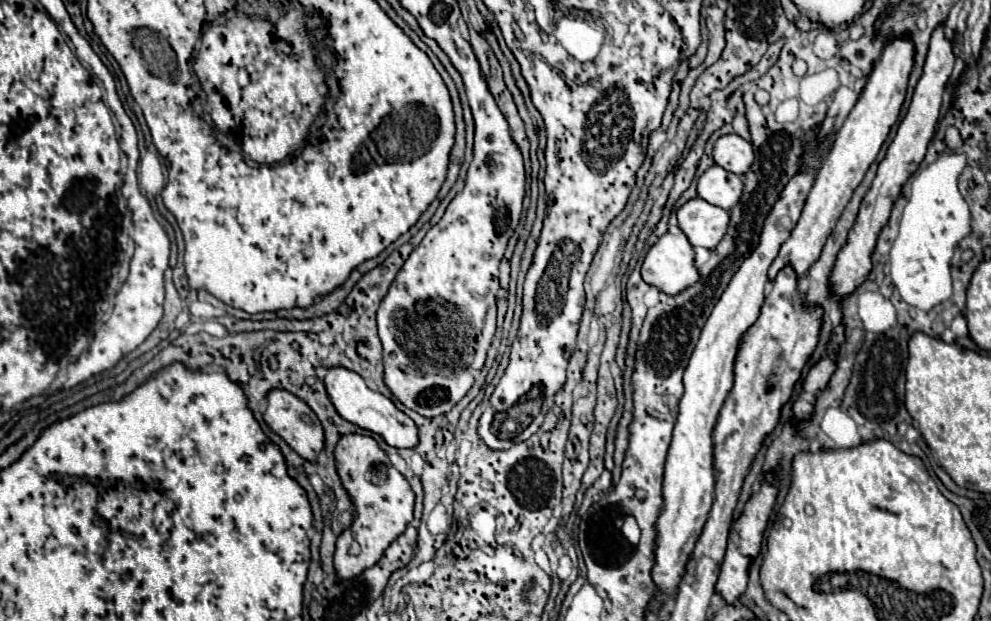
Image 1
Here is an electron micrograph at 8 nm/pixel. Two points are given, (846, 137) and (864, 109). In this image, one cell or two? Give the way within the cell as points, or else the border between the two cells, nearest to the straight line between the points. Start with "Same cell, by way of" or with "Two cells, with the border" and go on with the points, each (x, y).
Same cell, by way of (846, 133)

